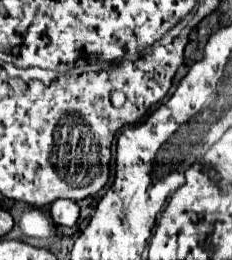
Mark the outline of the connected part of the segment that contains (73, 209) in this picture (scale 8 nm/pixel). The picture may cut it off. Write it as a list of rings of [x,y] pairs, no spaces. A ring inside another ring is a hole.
[[[55,200],[51,204],[51,216],[53,216],[55,224],[75,226],[75,222],[79,218],[79,206],[73,200]]]

